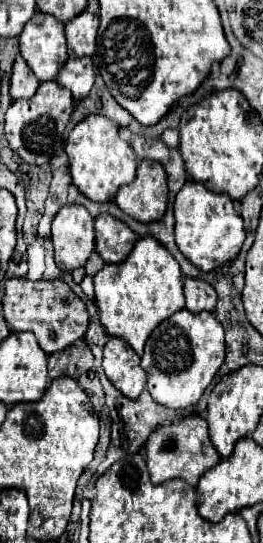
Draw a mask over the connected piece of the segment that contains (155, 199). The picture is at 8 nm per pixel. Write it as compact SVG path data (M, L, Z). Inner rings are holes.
M142 160L138 166L136 180L122 186L114 202L122 212L126 212L138 222L160 220L166 212L168 202L166 172L158 162Z

